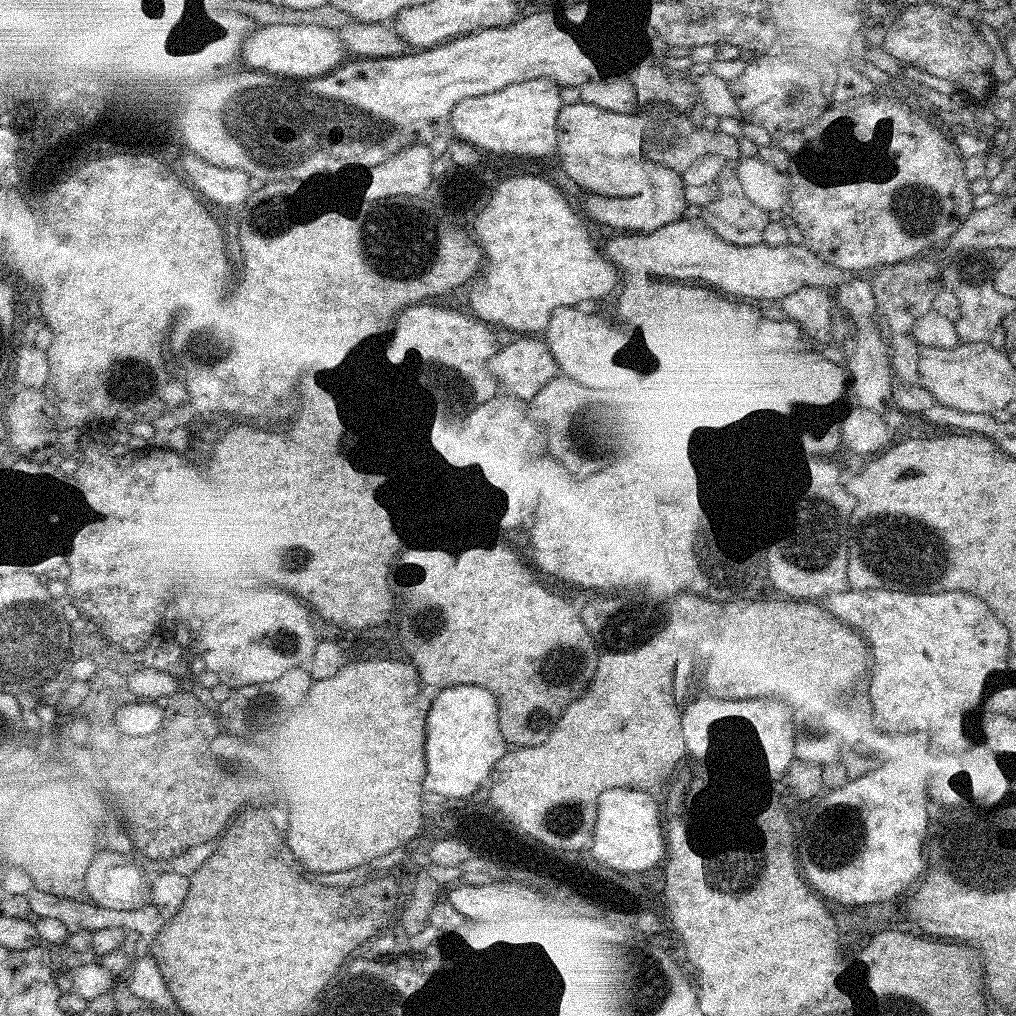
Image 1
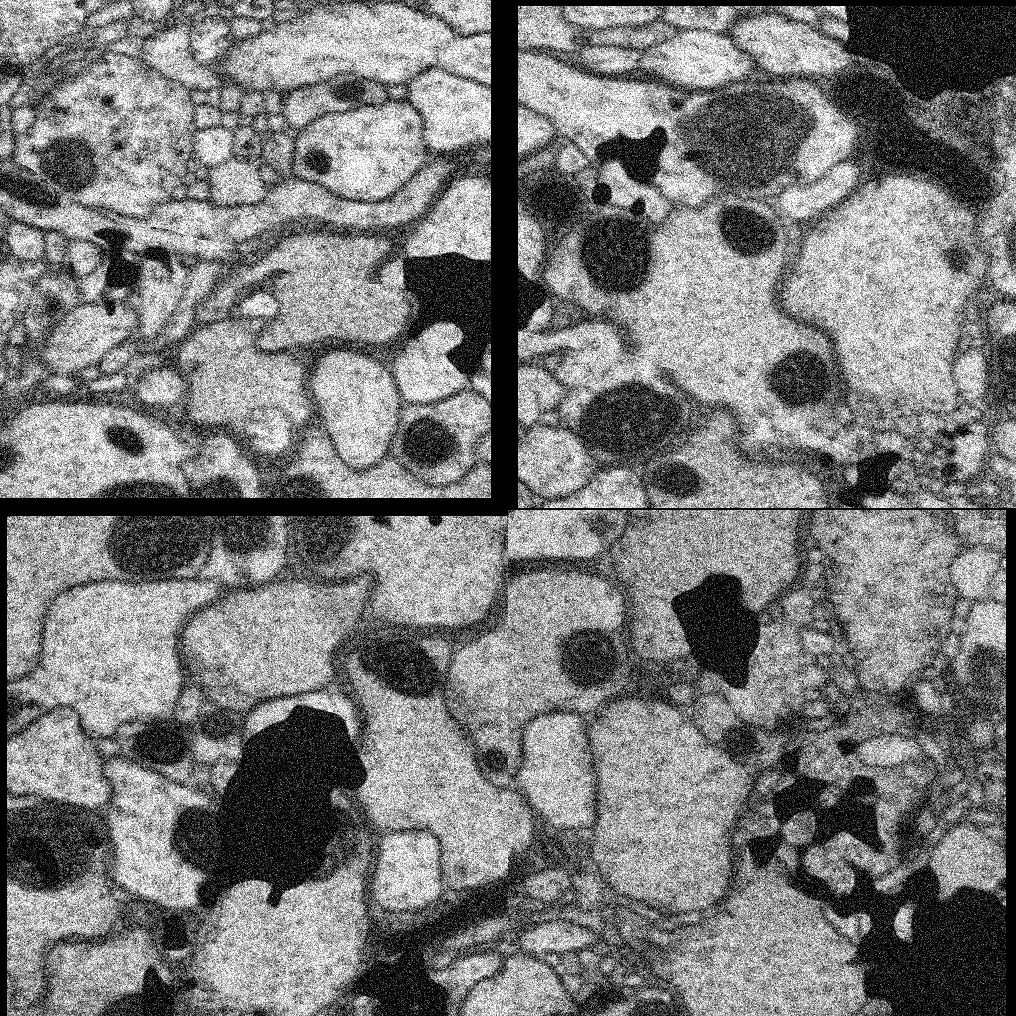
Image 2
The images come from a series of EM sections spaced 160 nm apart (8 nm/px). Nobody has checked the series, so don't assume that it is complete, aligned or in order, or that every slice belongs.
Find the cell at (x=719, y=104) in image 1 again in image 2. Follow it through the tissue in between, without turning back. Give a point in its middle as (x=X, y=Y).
(x=169, y=51)

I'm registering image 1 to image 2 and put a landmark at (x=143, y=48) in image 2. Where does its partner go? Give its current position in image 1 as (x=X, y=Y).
(x=845, y=92)

